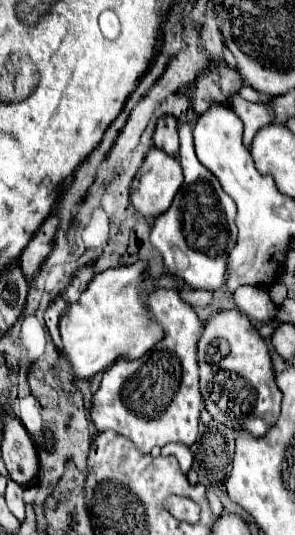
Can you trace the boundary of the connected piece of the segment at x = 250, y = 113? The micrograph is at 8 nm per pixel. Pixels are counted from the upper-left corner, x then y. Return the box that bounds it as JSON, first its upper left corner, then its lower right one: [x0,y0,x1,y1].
[230,94,274,148]

